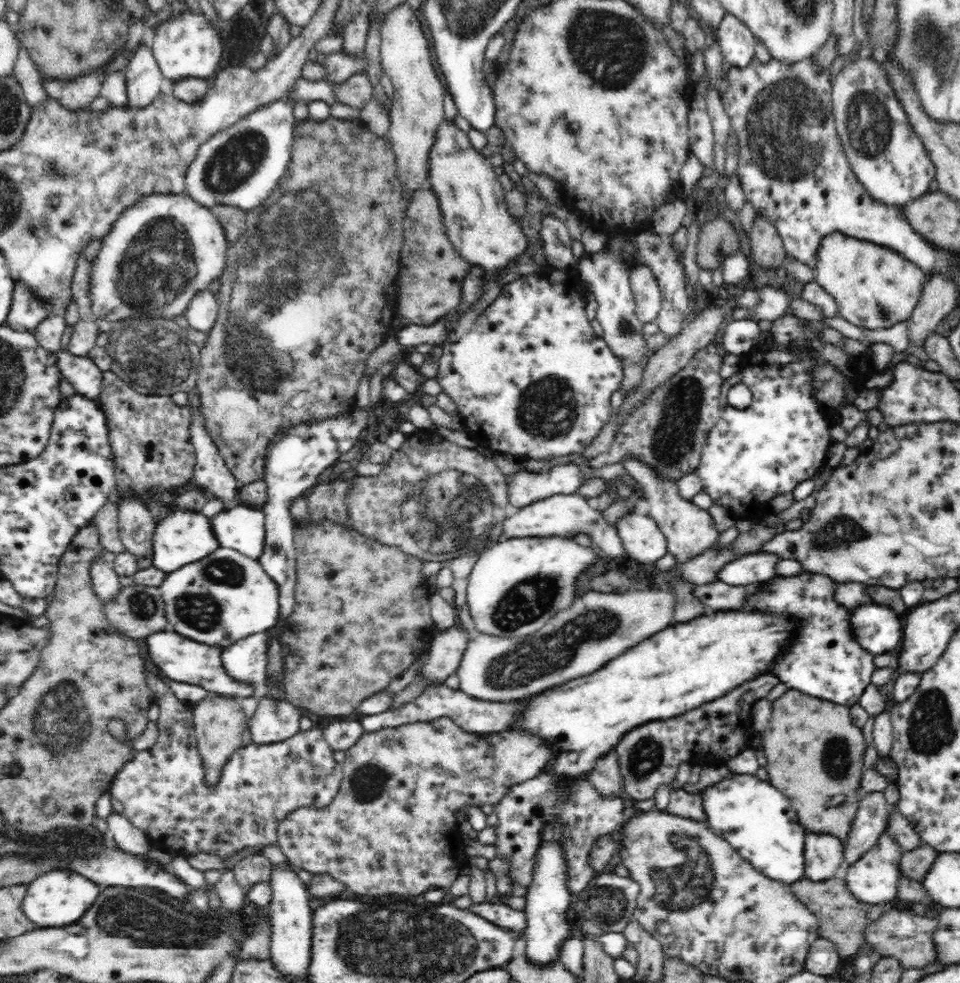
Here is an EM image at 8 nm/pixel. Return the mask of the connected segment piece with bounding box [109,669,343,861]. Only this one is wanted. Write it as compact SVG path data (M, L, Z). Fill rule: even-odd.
M146 669L148 687L159 705L158 742L150 749L138 751L123 764L109 787L112 798L120 800L122 814L136 828L154 839L163 840L172 853L185 856L195 854L218 855L222 861L231 859L237 852L250 849L252 854L263 854L266 847L278 846L278 823L298 807L319 809L327 807L336 798L343 779L343 766L332 757L334 750L318 729L298 732L282 742L256 745L251 742L236 749L220 774L219 782L208 785L204 777L202 760L197 748L196 730L193 726L193 707L183 703L172 692L167 682Z

